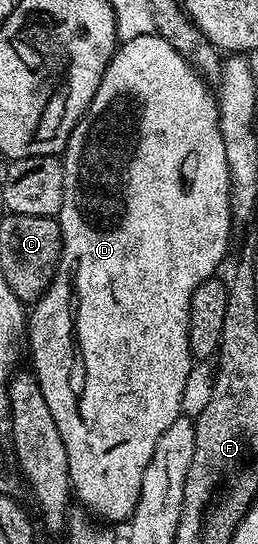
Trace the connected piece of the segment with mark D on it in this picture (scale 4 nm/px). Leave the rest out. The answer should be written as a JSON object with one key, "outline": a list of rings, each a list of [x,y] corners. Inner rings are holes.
{"outline":[[[154,34],[121,44],[105,67],[99,90],[95,90],[91,106],[87,106],[83,118],[75,126],[63,153],[63,206],[59,217],[61,257],[51,286],[28,313],[27,344],[29,340],[29,352],[33,355],[31,368],[39,382],[39,390],[43,390],[43,399],[51,410],[51,418],[55,418],[55,426],[59,426],[59,434],[63,434],[63,446],[67,446],[73,496],[81,499],[82,509],[88,510],[101,522],[125,522],[132,517],[143,486],[147,462],[151,462],[151,454],[155,454],[155,446],[167,431],[167,426],[183,415],[181,403],[185,400],[189,371],[195,367],[194,358],[189,353],[191,294],[195,294],[199,282],[210,279],[216,273],[213,271],[224,262],[229,252],[229,239],[235,231],[227,150],[219,130],[217,97],[208,87],[206,78],[162,36]]]}

